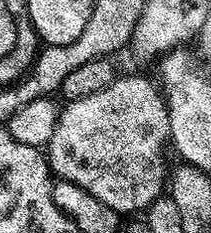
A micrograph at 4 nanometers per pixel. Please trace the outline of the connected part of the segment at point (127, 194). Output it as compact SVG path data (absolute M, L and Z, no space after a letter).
M140 74L117 76L102 92L82 100L68 102L56 122L54 136L46 147L48 169L57 179L86 188L90 196L98 196L102 204L114 208L122 216L132 216L144 210L160 193L165 193L170 166L164 163L164 149L170 146L170 120L167 101L148 78Z

